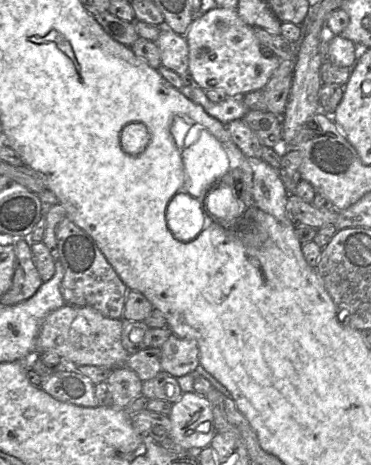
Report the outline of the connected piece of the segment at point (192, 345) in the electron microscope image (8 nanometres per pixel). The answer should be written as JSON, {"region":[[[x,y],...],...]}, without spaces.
{"region":[[[171,334],[161,349],[162,371],[178,378],[194,374],[199,366],[199,346],[193,339],[182,339]]]}

